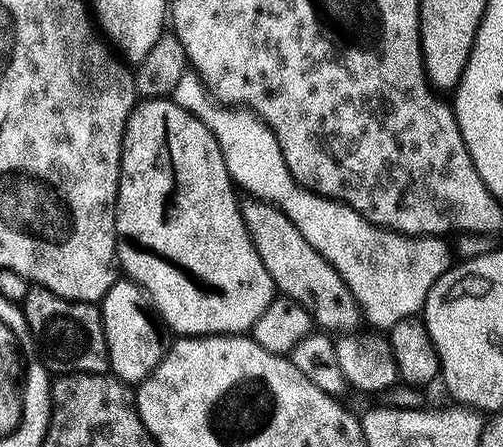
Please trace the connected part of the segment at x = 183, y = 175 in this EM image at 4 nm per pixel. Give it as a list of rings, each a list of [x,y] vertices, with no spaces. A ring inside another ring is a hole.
[[[153,97],[141,100],[132,109],[124,128],[124,142],[120,156],[120,182],[116,196],[116,259],[123,276],[135,281],[152,302],[153,309],[160,315],[161,321],[173,334],[185,337],[211,337],[213,335],[244,335],[251,330],[252,324],[270,307],[274,296],[274,286],[270,279],[270,271],[262,263],[250,235],[246,231],[246,223],[242,223],[238,189],[234,184],[224,162],[222,151],[218,147],[218,139],[188,109],[183,109],[176,101],[167,97]]]

